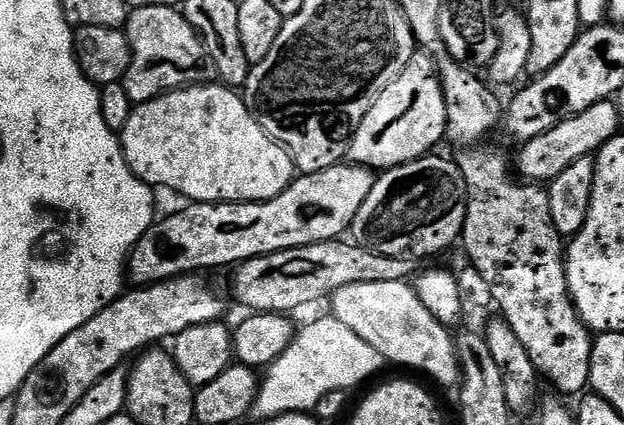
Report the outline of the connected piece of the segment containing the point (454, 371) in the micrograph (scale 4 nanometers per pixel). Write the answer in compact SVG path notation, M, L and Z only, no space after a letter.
M409 281L348 284L332 295L328 305L334 309L331 310L333 318L352 328L360 340L372 344L372 348L376 348L387 363L395 362L398 366L423 370L442 386L459 385L462 368L458 365L455 335L440 320L436 320L428 308L424 308Z

